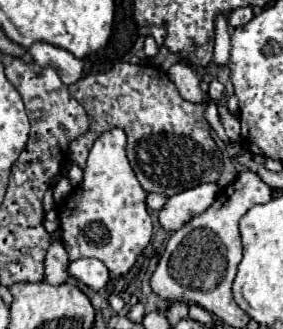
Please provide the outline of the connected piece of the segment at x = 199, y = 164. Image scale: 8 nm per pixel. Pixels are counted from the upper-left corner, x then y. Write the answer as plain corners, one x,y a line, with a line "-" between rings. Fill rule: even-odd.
115,63
113,69
109,69
107,73
87,75
85,79
79,79
75,85
69,87
69,93
85,107
89,121
91,121
89,131
85,135
77,137
69,145
69,157
81,169
85,169
87,153
89,153
91,145
97,141
97,137
101,133
105,133
107,129
119,127
127,135
127,159
145,191
155,191
155,193
163,193
163,195
171,197
175,193
195,187
195,185
215,183
219,179
221,169
223,169
223,157
211,137
211,127
205,119
207,103
191,103
191,101
183,99
179,95
177,87
165,75
165,71
155,69
151,65

